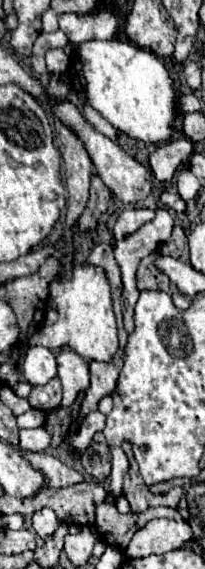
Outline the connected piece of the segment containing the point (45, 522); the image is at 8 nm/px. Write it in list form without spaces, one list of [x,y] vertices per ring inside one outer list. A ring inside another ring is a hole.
[[[42,509],[32,515],[32,525],[40,537],[50,537],[58,529],[60,521],[52,509]]]

